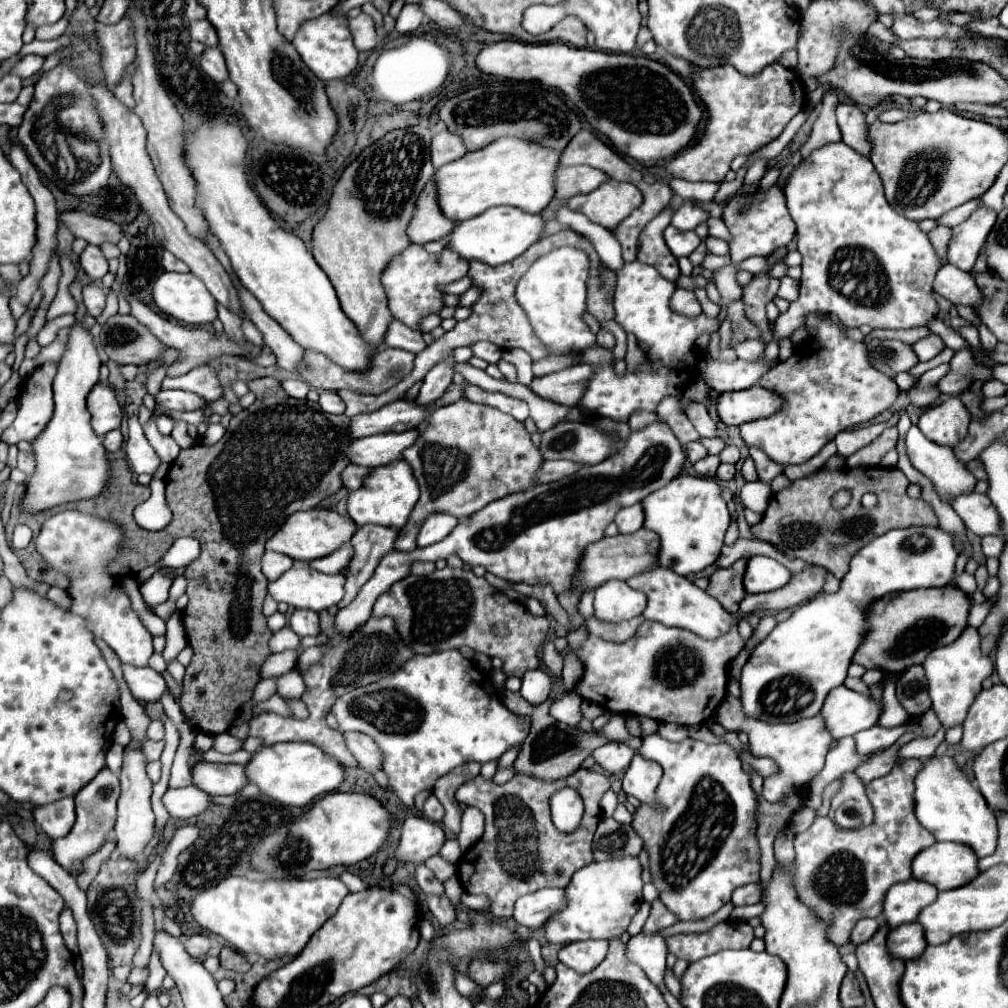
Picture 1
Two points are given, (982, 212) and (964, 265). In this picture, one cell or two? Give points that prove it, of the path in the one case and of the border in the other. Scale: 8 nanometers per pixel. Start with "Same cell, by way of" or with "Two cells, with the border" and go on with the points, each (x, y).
Same cell, by way of (974, 239)

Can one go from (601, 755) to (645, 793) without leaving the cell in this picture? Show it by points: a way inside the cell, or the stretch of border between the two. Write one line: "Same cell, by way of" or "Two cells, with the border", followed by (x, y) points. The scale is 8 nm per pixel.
Two cells, with the border (621, 776), (627, 770), (627, 767), (629, 767), (629, 765), (631, 764), (631, 759), (633, 759), (635, 753), (637, 752)

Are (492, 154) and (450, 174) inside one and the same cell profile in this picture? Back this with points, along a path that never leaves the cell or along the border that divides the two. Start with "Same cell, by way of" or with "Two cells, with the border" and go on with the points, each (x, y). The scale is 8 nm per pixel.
Same cell, by way of (471, 169)

